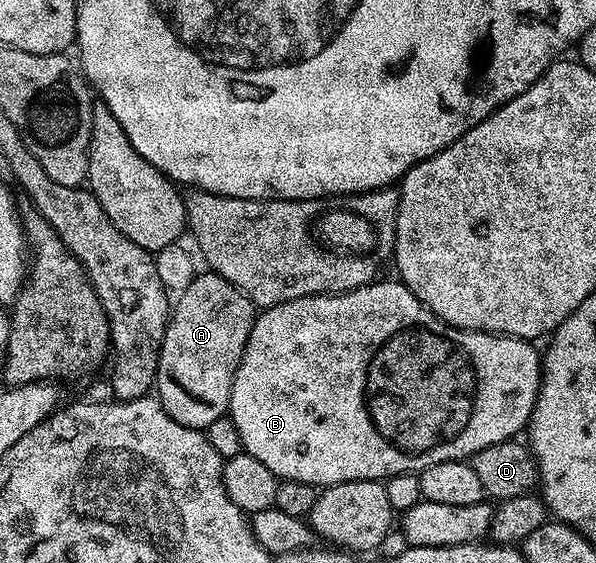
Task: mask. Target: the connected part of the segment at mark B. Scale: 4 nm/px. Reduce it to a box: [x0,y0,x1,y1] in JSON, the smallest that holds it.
[227,277,542,489]

